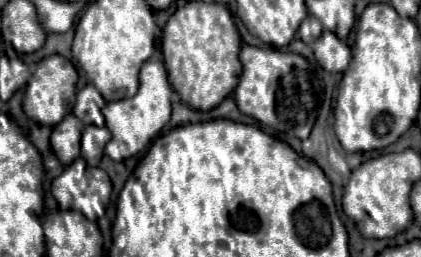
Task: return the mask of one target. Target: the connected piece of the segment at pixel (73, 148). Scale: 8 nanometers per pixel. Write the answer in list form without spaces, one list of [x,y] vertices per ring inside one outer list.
[[[67,114],[55,128],[51,134],[51,148],[55,152],[55,156],[59,158],[59,162],[63,166],[71,164],[75,158],[79,158],[79,140],[81,140],[81,132],[83,132],[83,122],[73,116]]]

